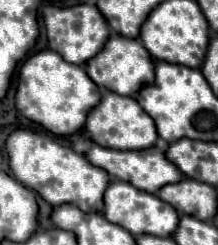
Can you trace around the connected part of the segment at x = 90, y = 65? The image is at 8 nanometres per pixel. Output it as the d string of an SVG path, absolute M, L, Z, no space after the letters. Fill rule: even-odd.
M113 33L107 39L105 47L93 59L87 61L85 71L99 87L117 91L119 95L135 95L141 89L141 83L153 83L153 59L149 51L145 51L141 41L117 33Z

